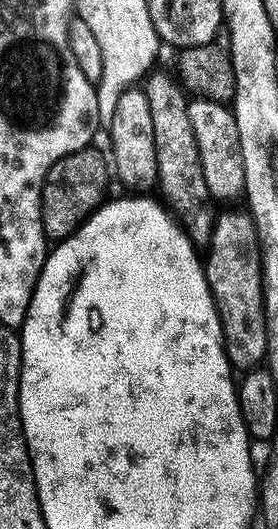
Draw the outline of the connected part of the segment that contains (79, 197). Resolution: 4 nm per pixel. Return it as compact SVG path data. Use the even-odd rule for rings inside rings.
M93 150L71 153L47 173L45 184L41 186L41 224L45 226L46 236L50 240L60 241L73 234L106 198L105 182L109 179L105 172L107 159Z

